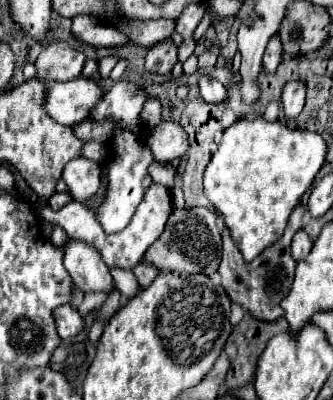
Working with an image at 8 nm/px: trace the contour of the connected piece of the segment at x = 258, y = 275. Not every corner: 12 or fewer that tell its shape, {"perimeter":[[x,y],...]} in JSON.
{"perimeter":[[294,208],[282,238],[250,268],[222,230],[222,288],[258,320],[284,316],[296,260],[302,226]]}

